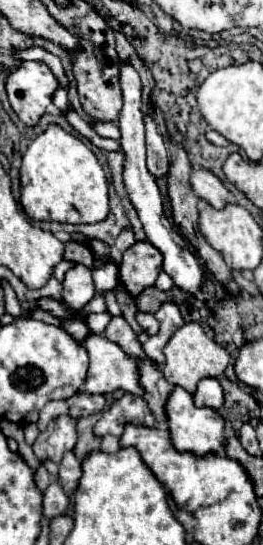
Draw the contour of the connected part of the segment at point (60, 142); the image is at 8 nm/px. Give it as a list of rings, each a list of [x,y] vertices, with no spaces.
[[[56,124],[48,126],[48,130],[26,148],[20,166],[20,194],[24,212],[40,222],[94,224],[104,220],[110,210],[108,182],[94,152]]]

